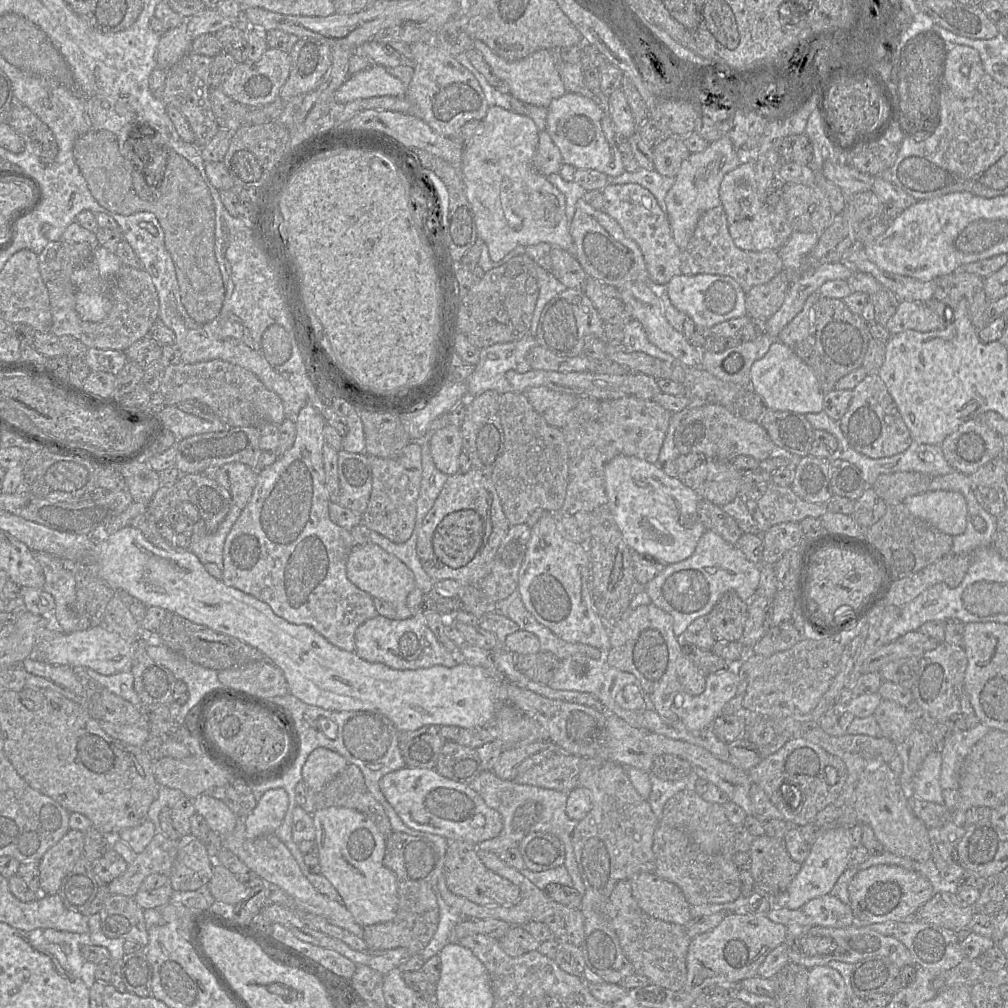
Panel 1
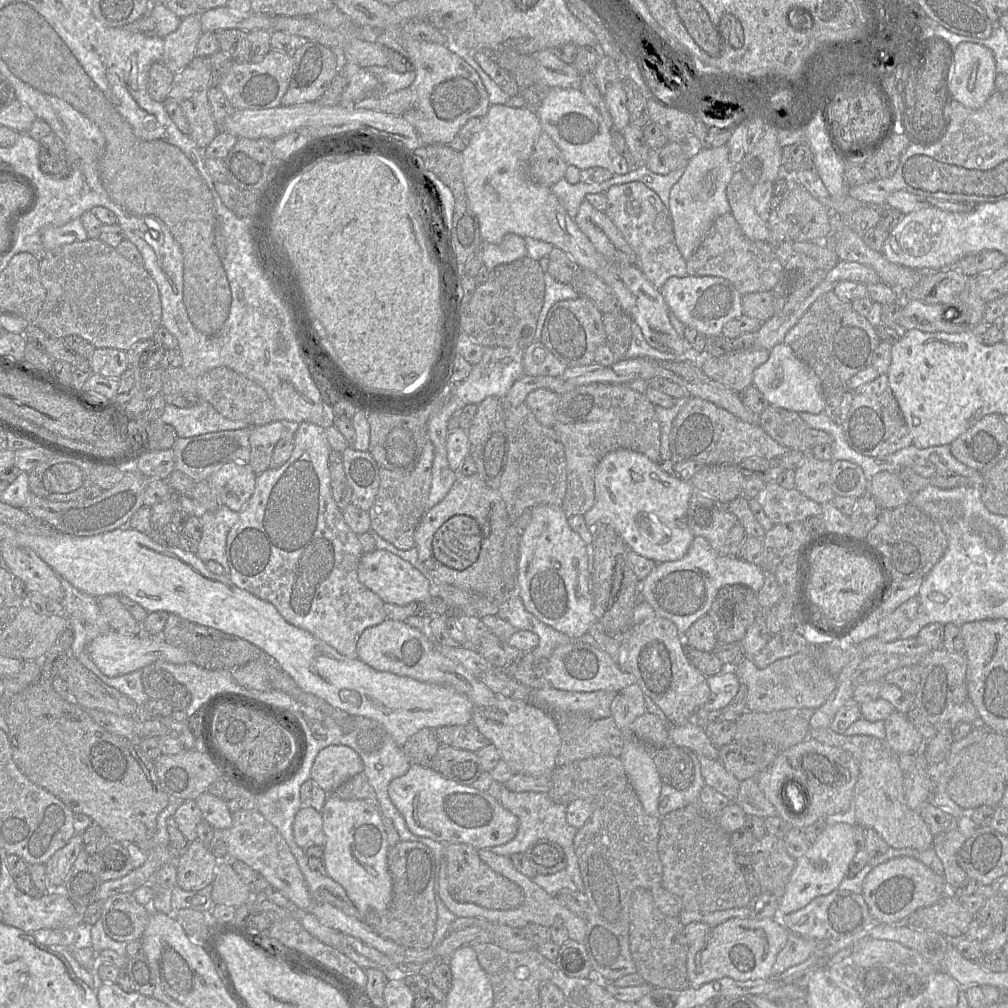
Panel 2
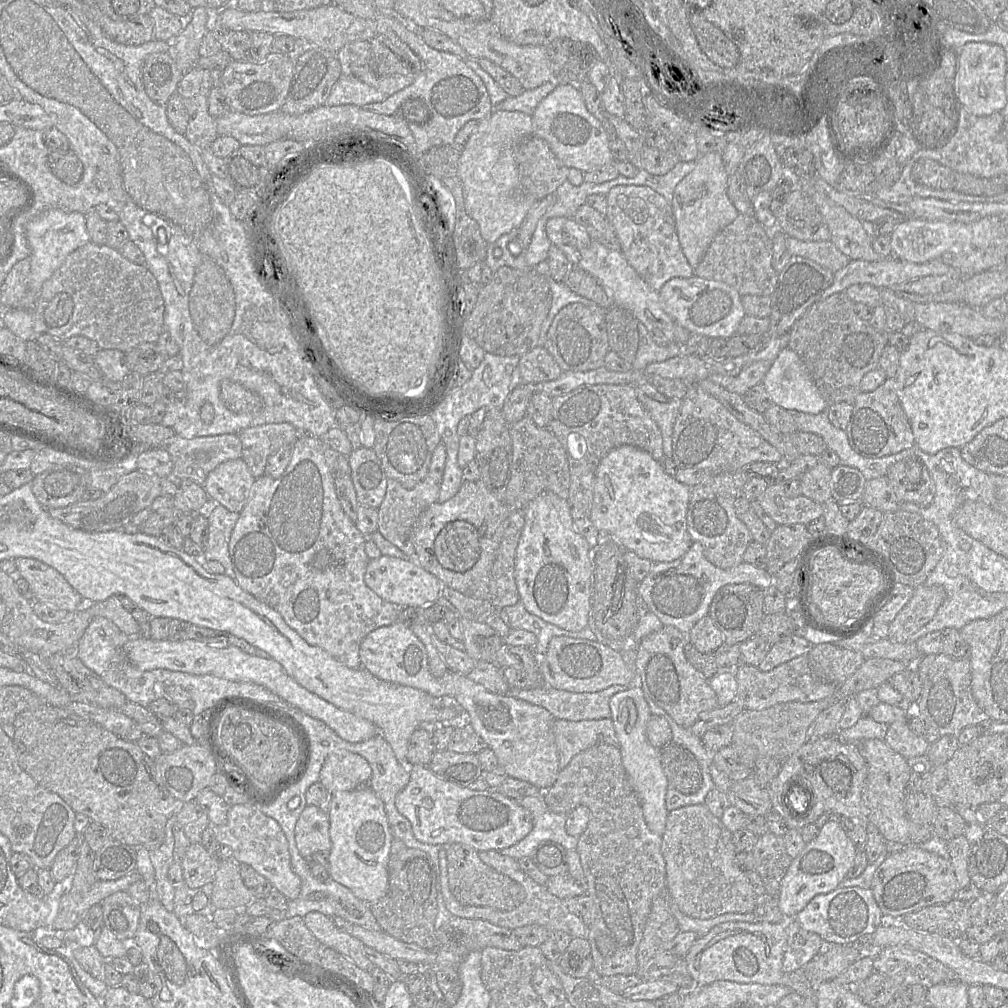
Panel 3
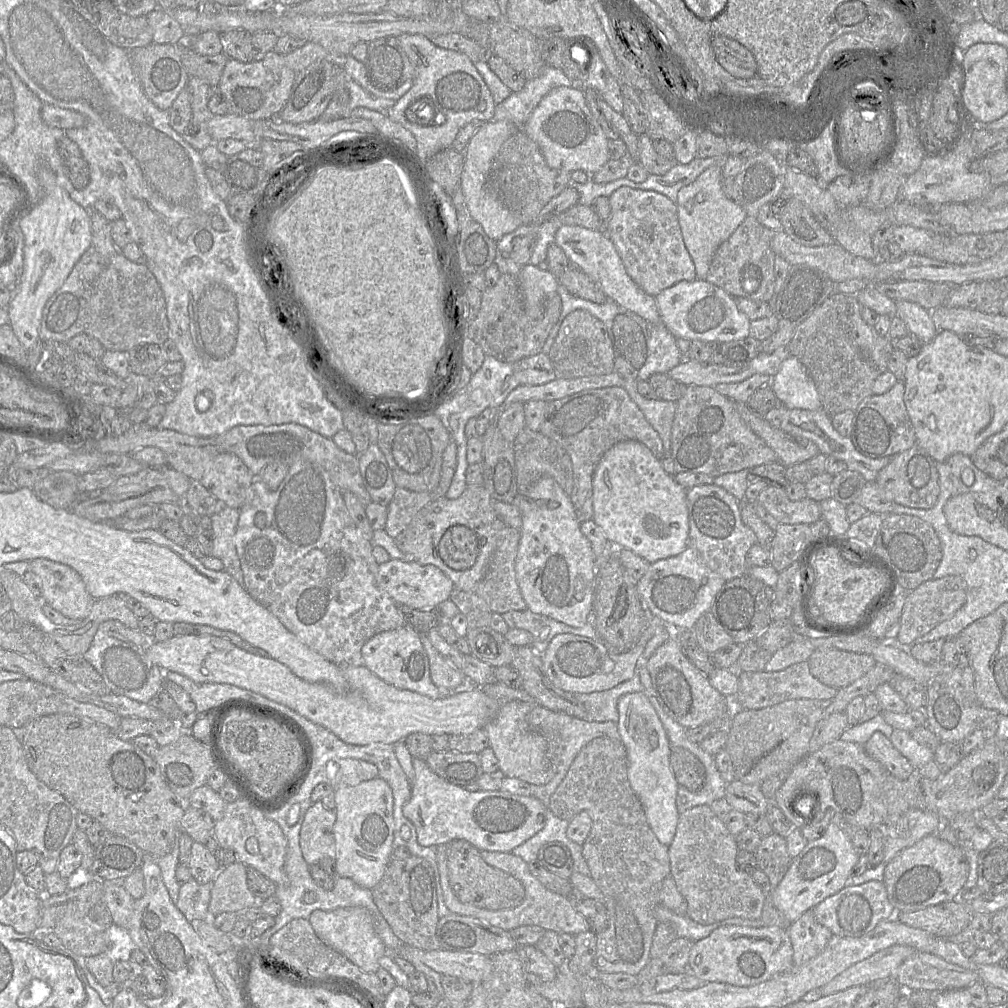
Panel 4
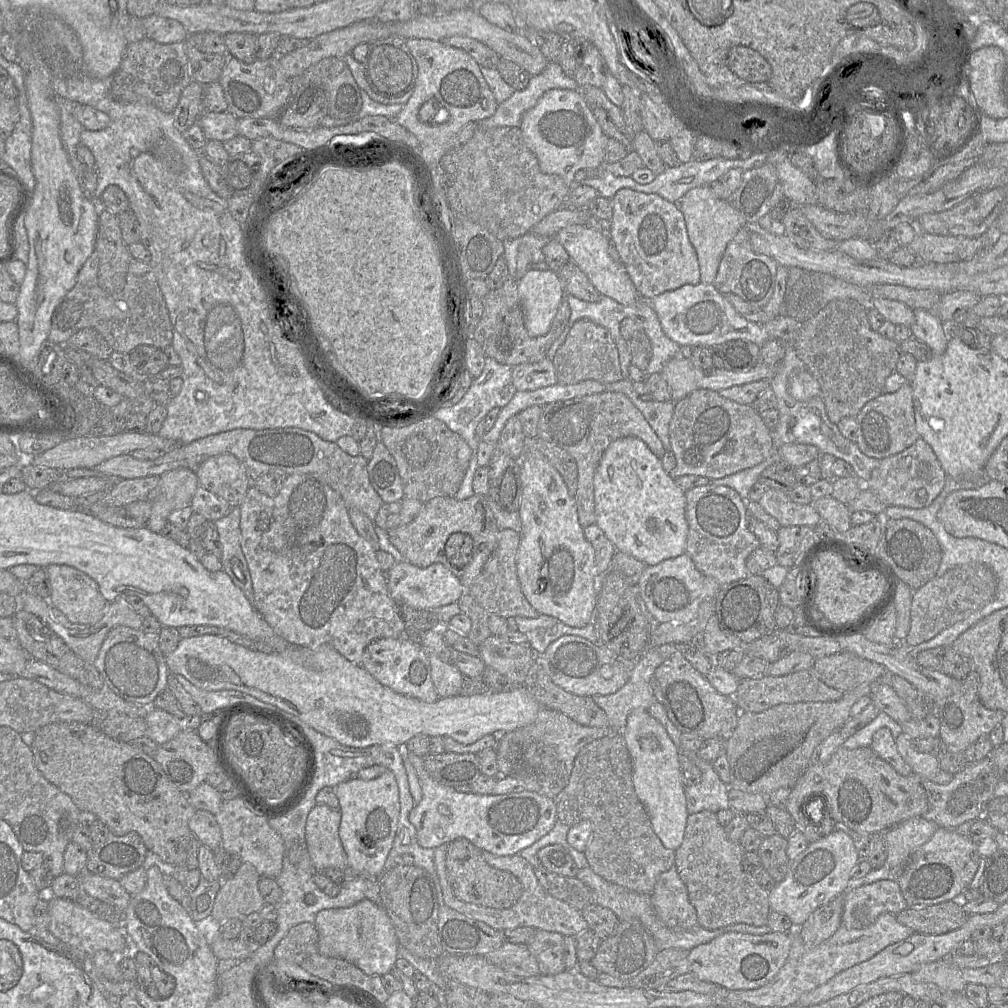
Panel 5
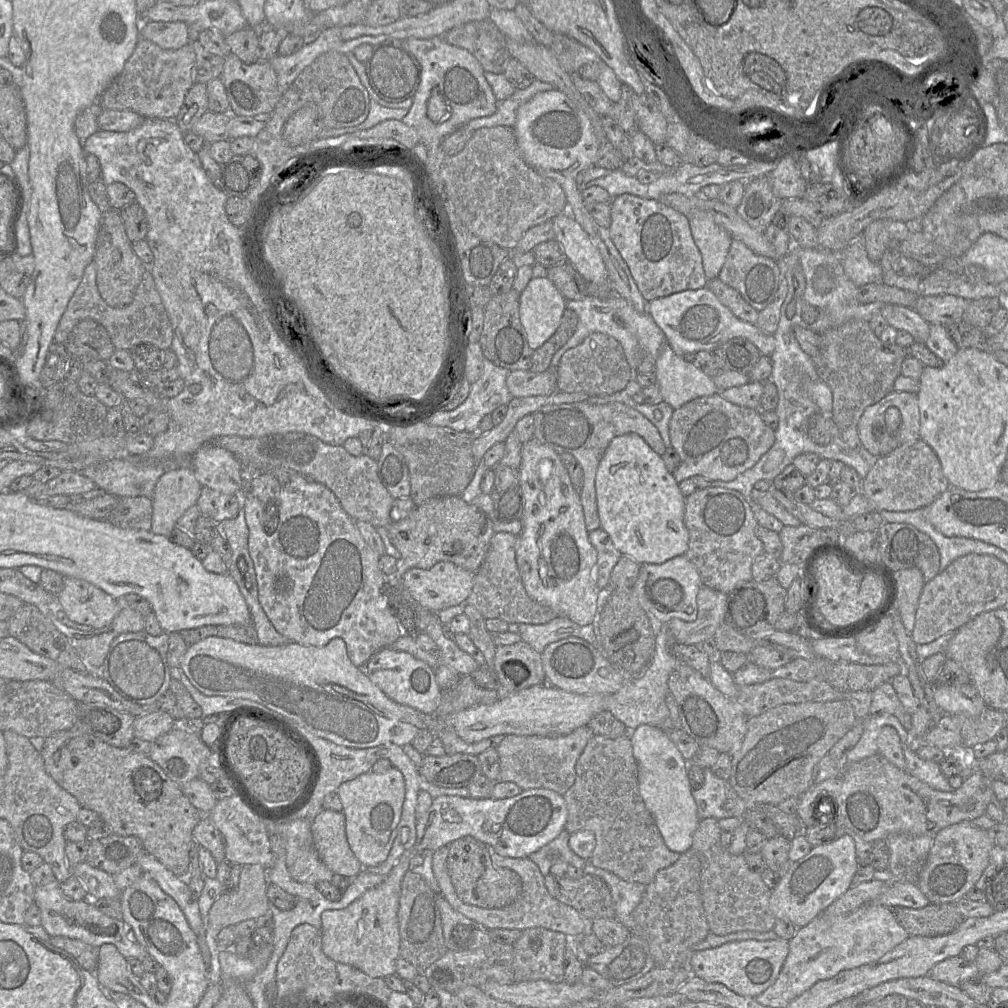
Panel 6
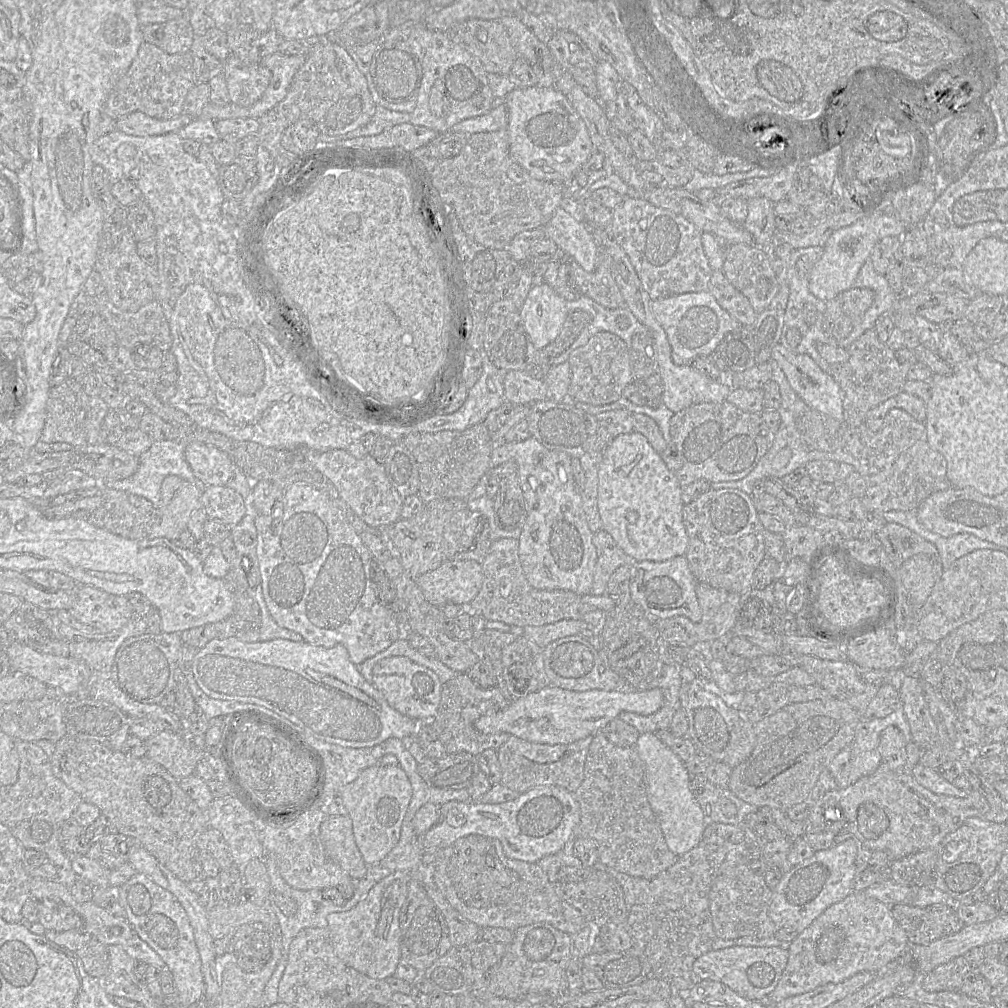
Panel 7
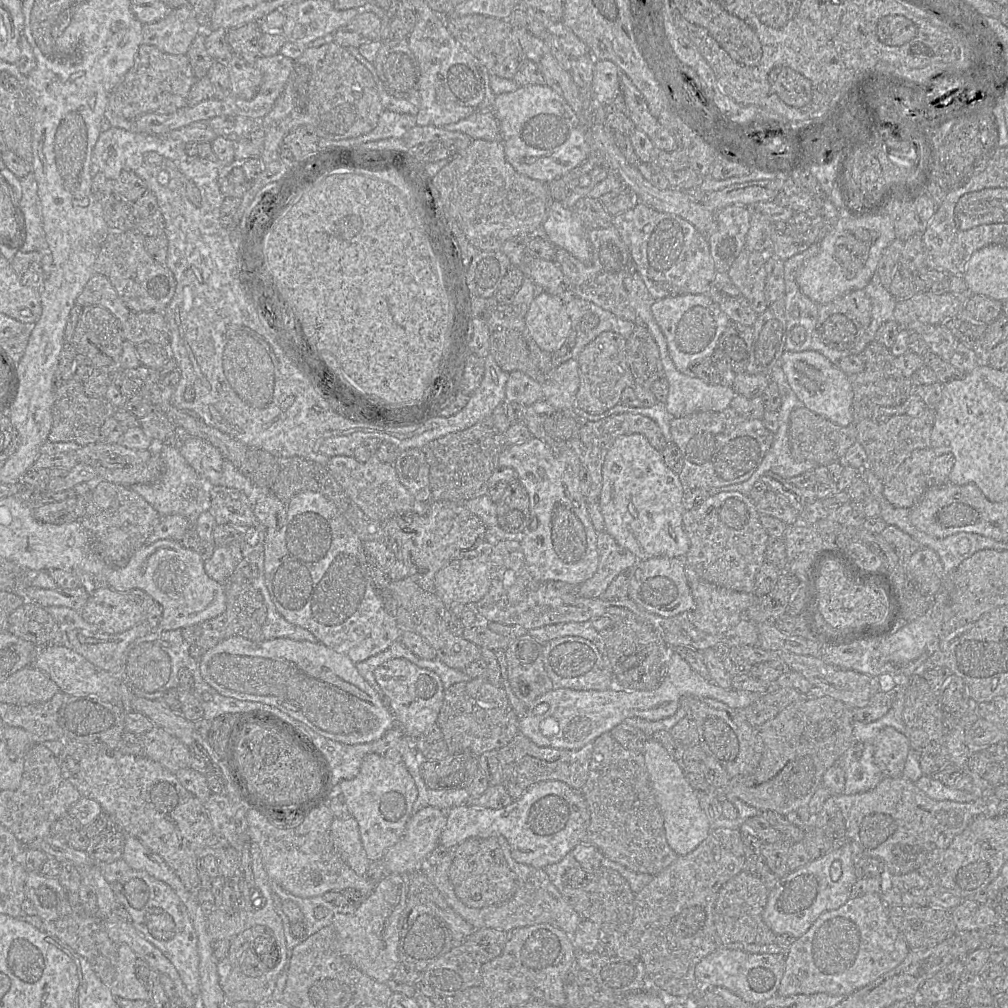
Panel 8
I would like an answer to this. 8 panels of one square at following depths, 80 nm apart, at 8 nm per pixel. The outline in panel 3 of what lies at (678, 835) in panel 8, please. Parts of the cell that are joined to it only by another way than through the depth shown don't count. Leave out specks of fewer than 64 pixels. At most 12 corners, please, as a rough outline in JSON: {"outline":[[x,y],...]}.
{"outline":[[638,680],[611,697],[627,779],[662,836],[668,780]]}

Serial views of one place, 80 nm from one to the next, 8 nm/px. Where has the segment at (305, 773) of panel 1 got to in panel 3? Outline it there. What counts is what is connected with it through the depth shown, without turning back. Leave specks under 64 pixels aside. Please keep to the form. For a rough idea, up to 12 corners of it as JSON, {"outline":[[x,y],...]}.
{"outline":[[359,754],[325,758],[319,782],[335,793],[367,786],[372,769]]}

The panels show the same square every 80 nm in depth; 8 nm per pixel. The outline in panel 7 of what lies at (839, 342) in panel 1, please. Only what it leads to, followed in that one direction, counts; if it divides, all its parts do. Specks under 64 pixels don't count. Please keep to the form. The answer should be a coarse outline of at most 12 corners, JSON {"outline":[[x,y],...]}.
{"outline":[[874,329],[830,364],[843,422],[858,432],[869,410],[903,391],[918,361]]}

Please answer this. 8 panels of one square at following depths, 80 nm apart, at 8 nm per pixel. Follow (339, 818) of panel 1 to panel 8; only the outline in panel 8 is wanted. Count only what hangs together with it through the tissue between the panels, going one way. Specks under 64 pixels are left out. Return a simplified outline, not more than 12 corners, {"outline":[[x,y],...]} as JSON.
{"outline":[[366,755],[342,780],[371,862],[400,840],[418,795],[403,762]]}

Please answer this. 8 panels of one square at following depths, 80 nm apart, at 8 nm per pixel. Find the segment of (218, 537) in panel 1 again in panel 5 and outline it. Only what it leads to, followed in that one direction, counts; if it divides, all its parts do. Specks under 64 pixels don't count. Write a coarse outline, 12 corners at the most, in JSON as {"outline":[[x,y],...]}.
{"outline":[[240,506],[214,521],[223,570],[254,605]]}

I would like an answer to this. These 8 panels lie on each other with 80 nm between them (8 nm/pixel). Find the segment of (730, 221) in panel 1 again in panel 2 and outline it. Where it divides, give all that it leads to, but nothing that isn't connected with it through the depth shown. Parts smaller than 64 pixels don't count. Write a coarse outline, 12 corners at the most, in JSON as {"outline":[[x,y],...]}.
{"outline":[[737,167],[726,189],[747,238],[768,241],[770,224],[752,204],[753,186]]}

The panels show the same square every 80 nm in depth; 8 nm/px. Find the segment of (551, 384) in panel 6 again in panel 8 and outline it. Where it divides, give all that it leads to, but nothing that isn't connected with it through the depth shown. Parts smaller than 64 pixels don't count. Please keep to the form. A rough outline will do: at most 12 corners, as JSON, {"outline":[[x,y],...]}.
{"outline":[[521,371],[508,374],[507,402],[529,406],[543,399],[543,385]]}

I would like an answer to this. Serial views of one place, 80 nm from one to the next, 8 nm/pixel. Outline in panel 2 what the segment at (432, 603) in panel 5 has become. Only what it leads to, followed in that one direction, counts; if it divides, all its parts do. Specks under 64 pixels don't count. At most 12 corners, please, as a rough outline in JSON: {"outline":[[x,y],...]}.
{"outline":[[386,550],[364,553],[359,581],[384,603],[431,597],[430,581]]}

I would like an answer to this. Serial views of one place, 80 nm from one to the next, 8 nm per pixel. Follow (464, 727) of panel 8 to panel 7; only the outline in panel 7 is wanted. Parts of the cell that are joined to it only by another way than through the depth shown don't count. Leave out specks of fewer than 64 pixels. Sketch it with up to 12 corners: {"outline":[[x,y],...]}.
{"outline":[[467,673],[442,684],[429,723],[447,754],[497,750],[511,734],[474,723],[508,704]]}

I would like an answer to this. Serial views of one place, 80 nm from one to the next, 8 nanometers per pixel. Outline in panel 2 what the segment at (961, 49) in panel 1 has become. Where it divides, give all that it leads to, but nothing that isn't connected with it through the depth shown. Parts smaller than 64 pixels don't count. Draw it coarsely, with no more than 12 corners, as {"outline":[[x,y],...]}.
{"outline":[[960,43],[948,74],[951,99],[981,108],[996,91],[991,50]]}

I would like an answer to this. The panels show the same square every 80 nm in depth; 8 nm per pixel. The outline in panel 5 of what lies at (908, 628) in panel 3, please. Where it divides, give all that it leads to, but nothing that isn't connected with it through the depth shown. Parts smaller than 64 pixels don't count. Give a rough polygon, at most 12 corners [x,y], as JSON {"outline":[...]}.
{"outline":[[958,566],[913,592],[915,647],[991,602],[996,576]]}

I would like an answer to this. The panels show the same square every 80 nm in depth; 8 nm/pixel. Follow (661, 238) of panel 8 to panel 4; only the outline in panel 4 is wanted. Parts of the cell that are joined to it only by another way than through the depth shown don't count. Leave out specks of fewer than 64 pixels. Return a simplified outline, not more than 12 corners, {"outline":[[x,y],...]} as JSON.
{"outline":[[622,186],[604,230],[655,297],[693,281],[676,203]]}

